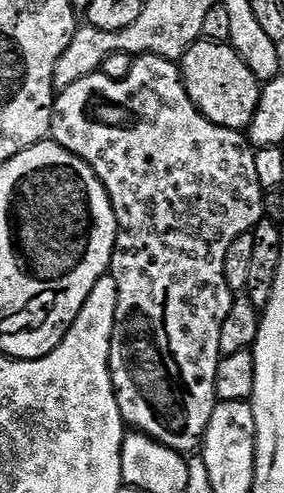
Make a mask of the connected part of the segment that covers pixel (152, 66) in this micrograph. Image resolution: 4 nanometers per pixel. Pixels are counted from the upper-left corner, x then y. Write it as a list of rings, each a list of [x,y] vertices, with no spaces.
[[[150,53],[138,56],[132,62],[130,73],[123,81],[109,79],[102,71],[98,71],[90,77],[71,83],[71,87],[60,90],[53,103],[51,137],[68,153],[78,157],[80,161],[87,162],[93,168],[93,173],[103,183],[115,211],[117,242],[113,248],[111,275],[117,288],[117,306],[115,327],[111,335],[109,370],[121,417],[125,420],[126,426],[132,427],[138,433],[146,433],[148,437],[154,437],[160,445],[166,445],[168,449],[174,449],[182,455],[192,454],[202,444],[207,423],[211,423],[211,415],[219,403],[215,391],[215,371],[223,356],[219,347],[219,331],[223,331],[223,319],[227,319],[227,311],[231,311],[235,296],[234,290],[230,289],[225,278],[227,247],[231,247],[231,243],[245,233],[252,233],[254,227],[266,216],[267,193],[259,183],[259,171],[255,171],[257,154],[247,144],[246,134],[242,130],[220,129],[195,108],[185,90],[181,70],[174,62]]]

